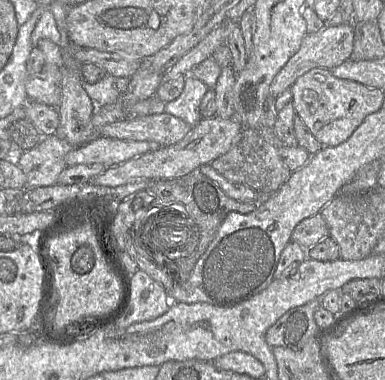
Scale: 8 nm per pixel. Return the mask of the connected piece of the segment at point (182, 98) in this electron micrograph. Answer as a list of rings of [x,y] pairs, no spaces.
[[[187,74],[181,94],[173,101],[166,102],[164,111],[195,126],[202,119],[199,105],[208,89],[210,88],[201,80]]]

